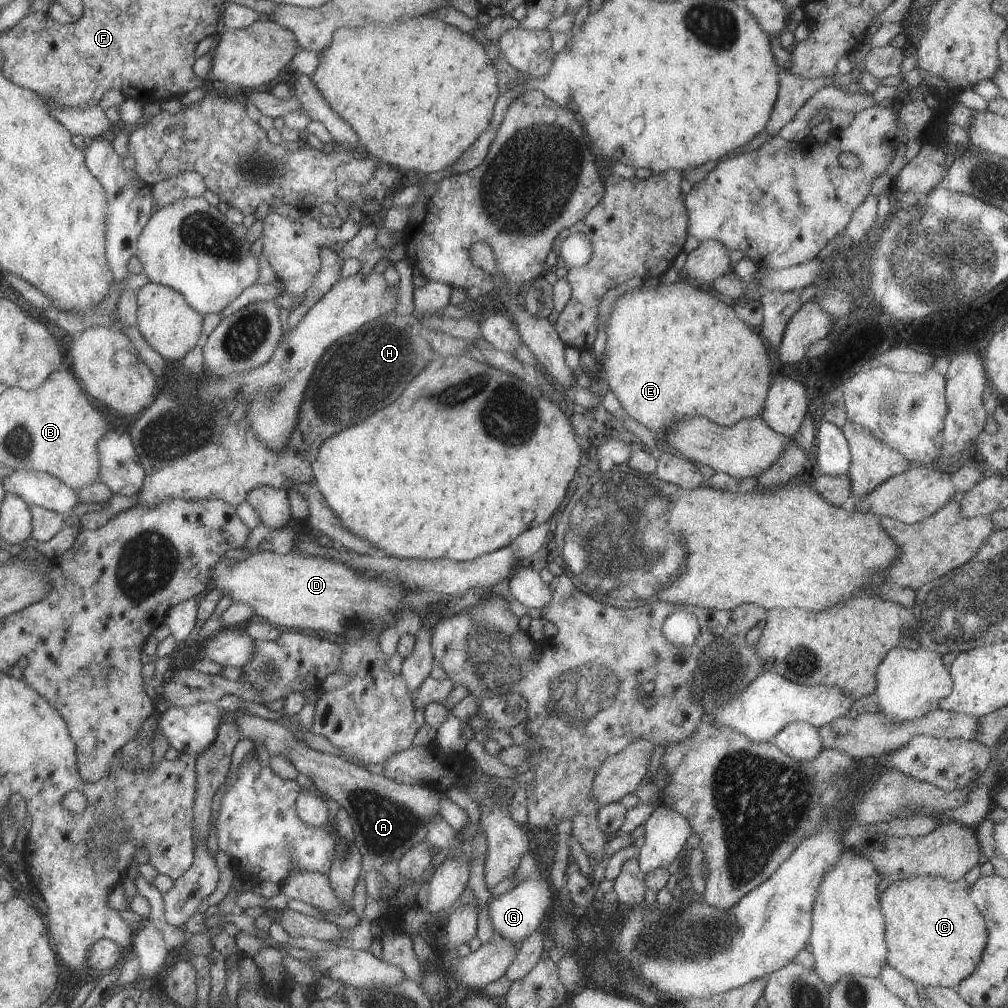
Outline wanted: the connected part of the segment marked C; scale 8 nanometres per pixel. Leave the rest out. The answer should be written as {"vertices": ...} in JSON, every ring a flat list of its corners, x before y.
{"vertices":[[937,875,900,878,878,893,884,916,886,964,922,988,927,985,956,986,975,968,981,958,987,929,971,902,965,879,947,882]]}

